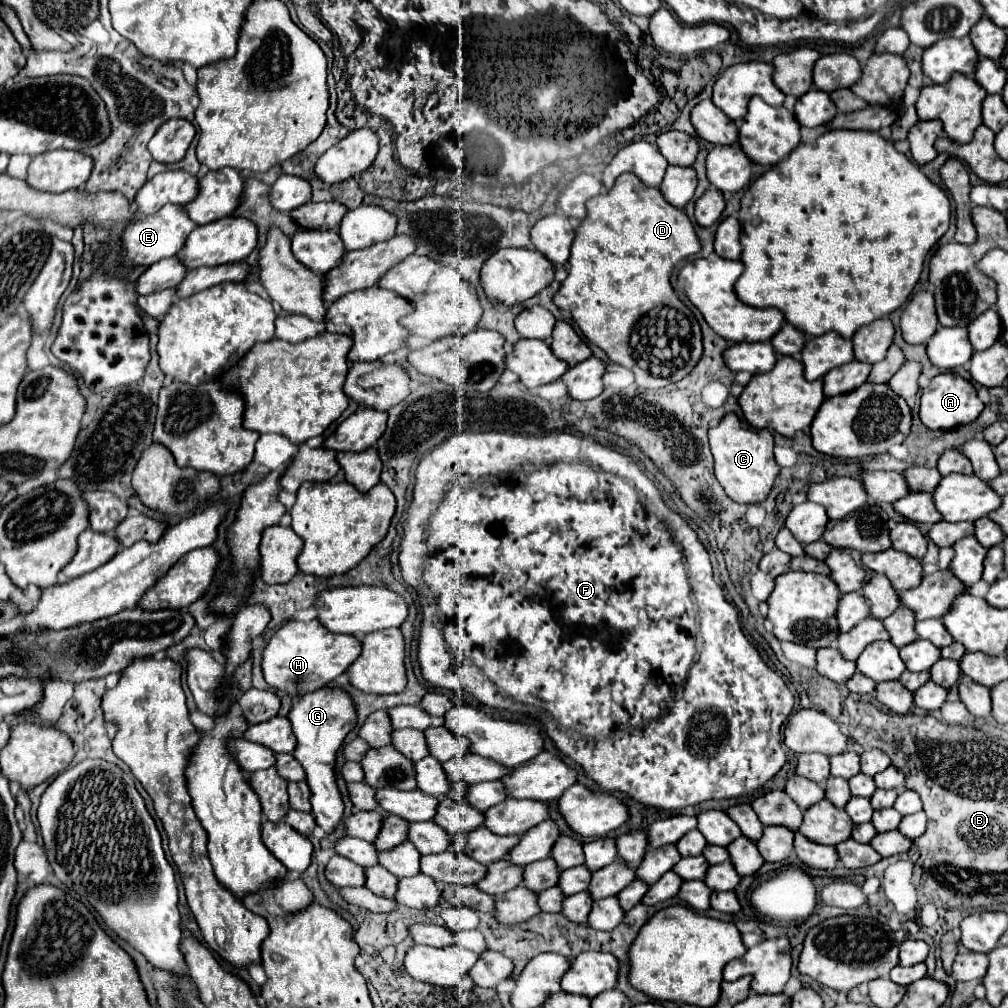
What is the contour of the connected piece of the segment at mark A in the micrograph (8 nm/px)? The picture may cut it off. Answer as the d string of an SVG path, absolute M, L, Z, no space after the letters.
M942 372L930 380L930 386L922 390L920 398L920 422L928 430L952 430L960 424L968 424L980 416L984 410L982 400L976 394L976 388L958 374Z

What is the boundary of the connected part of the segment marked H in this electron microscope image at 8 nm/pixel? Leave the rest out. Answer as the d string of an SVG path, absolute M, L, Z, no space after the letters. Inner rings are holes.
M292 620L270 638L264 650L262 672L270 686L276 690L288 690L292 698L298 698L330 684L336 676L346 672L346 668L354 664L354 656L358 656L358 644L360 640L356 636L334 636L334 632L326 632L316 620Z

